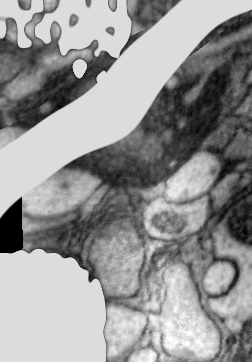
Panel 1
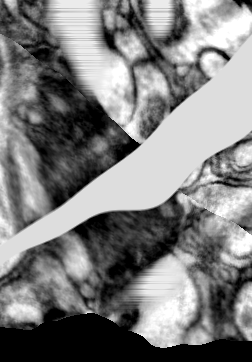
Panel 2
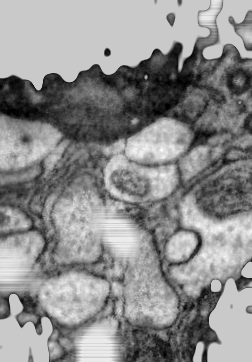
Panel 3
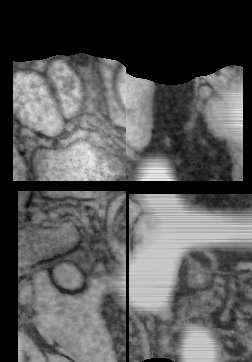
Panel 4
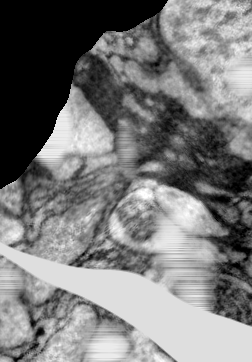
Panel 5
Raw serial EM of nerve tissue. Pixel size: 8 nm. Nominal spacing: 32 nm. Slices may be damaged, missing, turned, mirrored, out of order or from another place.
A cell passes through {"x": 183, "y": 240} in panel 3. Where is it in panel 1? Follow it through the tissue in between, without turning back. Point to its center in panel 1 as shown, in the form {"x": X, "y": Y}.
{"x": 221, "y": 276}

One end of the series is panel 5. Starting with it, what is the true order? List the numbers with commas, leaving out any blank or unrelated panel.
5, 4, 2, 3, 1

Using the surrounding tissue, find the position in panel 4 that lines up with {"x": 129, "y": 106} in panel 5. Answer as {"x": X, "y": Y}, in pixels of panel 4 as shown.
{"x": 183, "y": 132}

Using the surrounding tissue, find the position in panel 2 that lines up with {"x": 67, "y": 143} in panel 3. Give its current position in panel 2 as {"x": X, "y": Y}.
{"x": 177, "y": 249}

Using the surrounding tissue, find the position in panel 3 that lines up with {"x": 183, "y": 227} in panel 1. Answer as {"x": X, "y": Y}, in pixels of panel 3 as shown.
{"x": 146, "y": 191}

